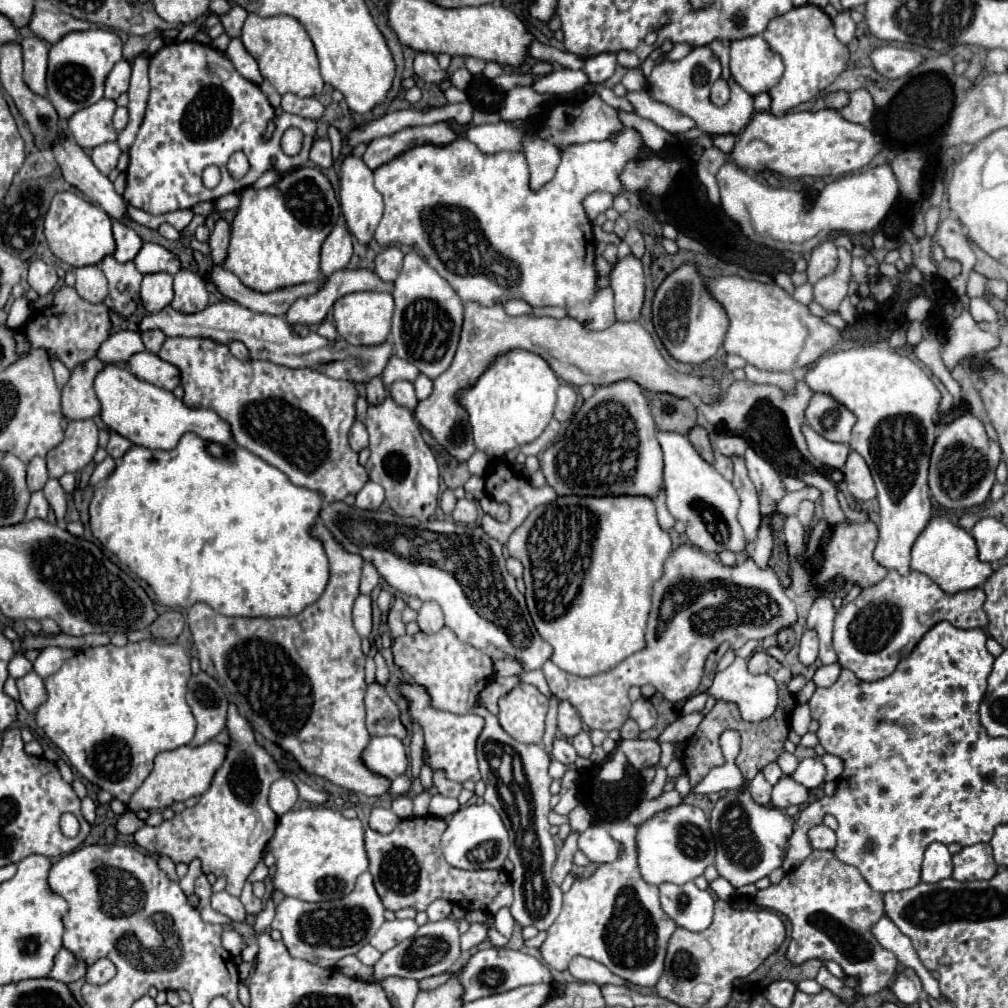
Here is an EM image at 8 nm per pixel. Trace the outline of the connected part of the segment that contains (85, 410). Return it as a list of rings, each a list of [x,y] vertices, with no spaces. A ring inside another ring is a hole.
[[[91,358],[85,364],[79,364],[71,372],[71,378],[61,392],[63,414],[69,420],[95,418],[99,414],[101,406],[99,406],[99,400],[93,390],[93,380],[103,368],[105,368],[105,364],[99,358]]]

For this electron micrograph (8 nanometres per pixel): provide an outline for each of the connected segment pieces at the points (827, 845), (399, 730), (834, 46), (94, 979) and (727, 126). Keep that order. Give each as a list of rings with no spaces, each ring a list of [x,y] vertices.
[[[819,824],[815,828],[811,828],[809,832],[809,840],[811,840],[811,846],[815,850],[835,850],[835,832],[831,828],[827,828],[825,824]]]
[[[373,682],[365,694],[367,730],[371,736],[397,736],[405,740],[407,730],[399,720],[397,704],[387,696],[385,688]]]
[[[813,4],[793,8],[787,14],[771,20],[763,32],[763,38],[767,40],[771,50],[783,58],[785,64],[785,72],[779,84],[775,84],[775,88],[771,88],[769,92],[771,114],[775,116],[783,116],[791,108],[815,98],[821,90],[833,84],[849,64],[847,44],[837,40],[831,18]]]
[[[99,958],[95,964],[89,966],[85,978],[87,978],[89,984],[105,984],[105,982],[109,982],[113,976],[115,976],[115,966],[113,966],[113,962],[107,960],[107,958]]]
[[[699,46],[683,60],[677,60],[677,62],[663,60],[661,64],[655,64],[655,68],[651,72],[651,80],[649,80],[651,82],[649,94],[651,94],[651,98],[655,98],[663,104],[669,104],[677,112],[693,118],[697,128],[705,134],[713,134],[713,136],[729,134],[729,132],[737,134],[749,124],[752,118],[754,113],[753,97],[737,83],[734,83],[730,87],[732,92],[726,105],[717,107],[715,104],[711,104],[709,88],[719,76],[721,76],[721,64],[719,64],[717,56],[711,52],[709,46]]]

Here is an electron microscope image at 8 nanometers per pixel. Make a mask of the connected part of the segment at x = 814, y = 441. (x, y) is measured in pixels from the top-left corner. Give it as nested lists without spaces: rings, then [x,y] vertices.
[[[803,426],[803,436],[805,436],[805,442],[807,442],[807,448],[809,452],[825,466],[831,466],[831,468],[843,468],[845,460],[847,460],[847,454],[849,454],[849,448],[845,444],[835,444],[835,442],[829,442],[825,440],[823,436],[819,436],[811,426]]]

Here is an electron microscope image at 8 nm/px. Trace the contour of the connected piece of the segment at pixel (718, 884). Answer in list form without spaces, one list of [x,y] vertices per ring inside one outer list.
[[[717,878],[715,882],[709,884],[709,888],[717,894],[719,900],[729,900],[735,894],[735,888],[725,880],[725,878]]]

